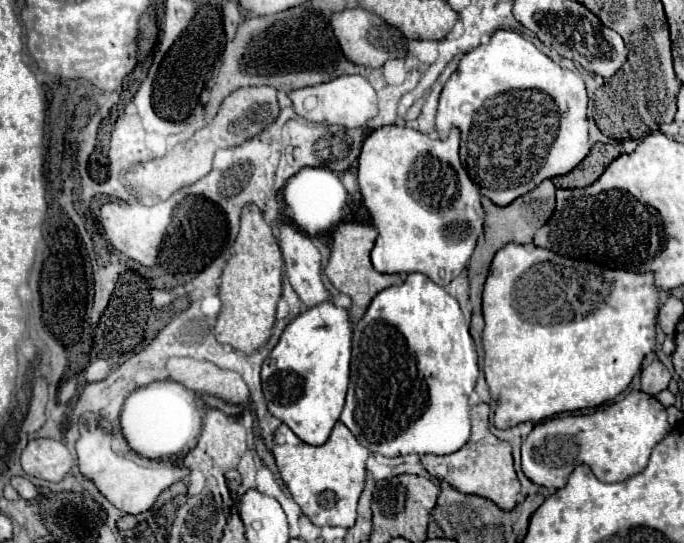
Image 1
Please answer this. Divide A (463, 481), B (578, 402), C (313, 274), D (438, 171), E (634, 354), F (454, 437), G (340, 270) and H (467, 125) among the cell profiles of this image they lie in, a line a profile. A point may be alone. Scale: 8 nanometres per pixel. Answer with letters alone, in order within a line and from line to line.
A
B E
C
D
F
G
H

